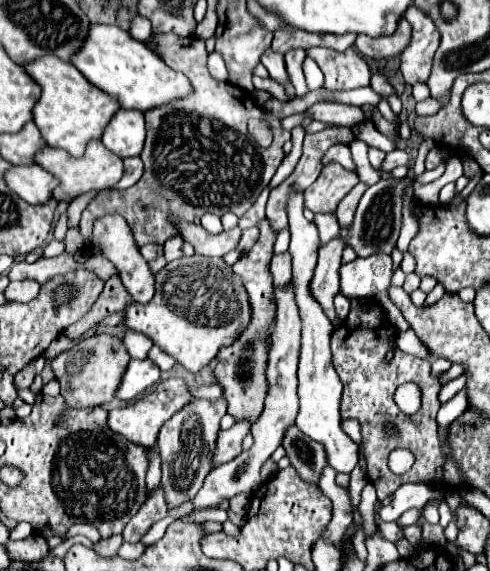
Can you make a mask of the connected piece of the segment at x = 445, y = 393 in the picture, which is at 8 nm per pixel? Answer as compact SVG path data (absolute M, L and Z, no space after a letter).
M460 375L458 379L454 379L450 385L444 385L442 389L440 389L440 393L438 393L438 401L440 403L446 403L446 401L450 401L460 389L464 387L464 377Z

